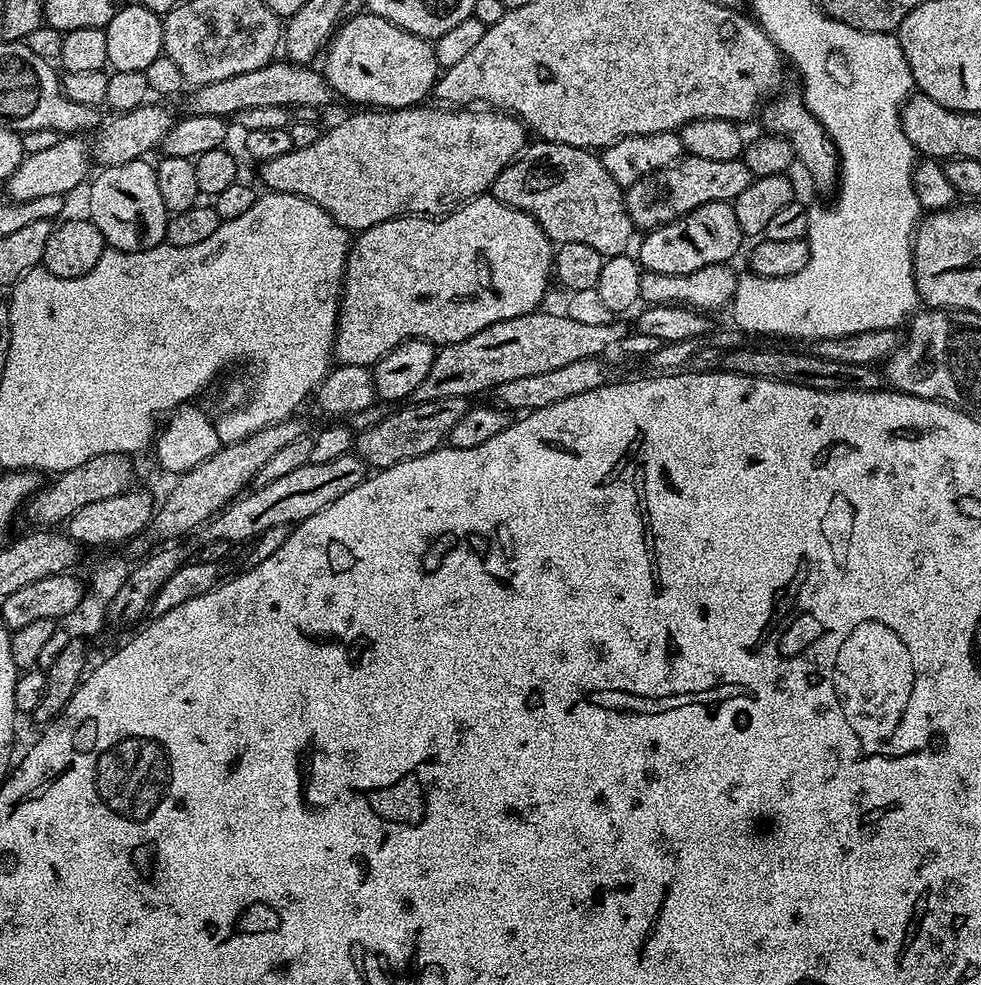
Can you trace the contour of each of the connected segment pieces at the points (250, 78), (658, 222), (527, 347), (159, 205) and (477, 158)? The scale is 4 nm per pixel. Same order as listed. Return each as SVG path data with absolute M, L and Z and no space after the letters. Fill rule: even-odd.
M284 58L246 74L234 74L234 78L222 78L222 82L199 85L188 100L187 111L191 115L214 114L225 118L235 117L242 110L254 110L257 106L282 106L292 110L300 106L312 106L319 110L334 100L332 87L324 78L323 71L307 64L294 64Z
M685 155L676 163L657 172L651 172L638 182L634 182L624 192L624 204L633 225L640 230L660 228L663 224L673 224L698 206L706 202L736 200L754 177L744 165L743 159L730 162L710 162L710 158Z
M544 311L522 314L506 322L494 322L494 326L486 326L486 330L478 330L478 334L462 342L443 345L436 353L434 366L430 366L430 374L426 374L418 390L414 390L411 403L438 402L438 398L459 396L475 398L479 392L491 393L516 378L547 374L570 362L603 357L609 351L607 344L592 344L592 348L588 348L588 332L596 332L596 328L572 321L560 312Z
M141 158L122 166L101 167L100 173L97 176L95 173L87 185L87 219L94 226L98 226L109 249L118 252L141 252L165 243L170 213L158 191L155 167L151 163L148 165L148 162Z
M413 106L410 108L398 108L395 110L356 110L353 116L345 118L341 124L336 124L332 129L321 131L318 142L314 146L305 148L293 148L292 151L282 154L282 158L274 158L261 163L260 180L274 192L285 192L295 196L304 196L307 200L313 200L334 222L338 222L343 228L359 234L365 228L378 226L387 220L396 220L399 216L423 216L425 218L439 218L449 212L455 212L461 204L475 200L477 196L485 195L491 189L492 183L502 174L502 170L511 160L515 160L526 147L526 129L515 116L509 116L499 110L445 110L440 108L424 108L428 106Z

